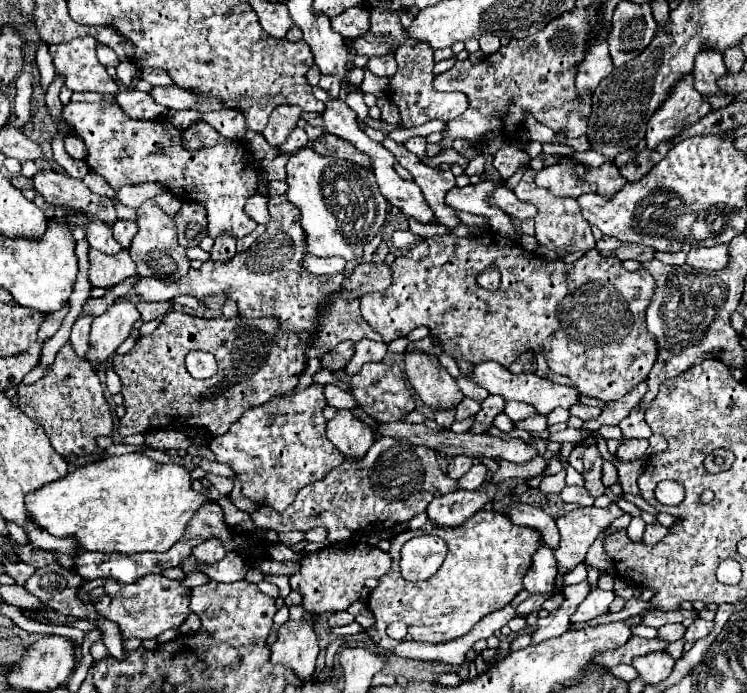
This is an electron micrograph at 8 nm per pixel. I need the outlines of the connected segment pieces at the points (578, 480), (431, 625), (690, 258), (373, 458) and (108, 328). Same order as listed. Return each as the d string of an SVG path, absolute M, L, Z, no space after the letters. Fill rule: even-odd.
M556 452L553 457L558 457L564 467L566 472L565 483L568 486L584 486L584 478L583 476L577 472L569 463L568 460L565 459L560 452Z
M493 510L475 512L469 520L465 520L459 528L443 528L439 524L425 522L419 530L405 530L391 538L391 570L381 576L379 586L373 588L369 596L369 610L375 616L375 626L367 630L369 638L381 648L393 648L397 642L387 636L385 628L391 622L405 622L409 626L407 638L415 642L429 644L445 644L465 636L483 616L505 608L521 590L523 590L523 574L531 566L531 558L541 546L541 536L533 532L533 528L515 526L505 514ZM433 534L441 536L447 546L447 558L427 580L409 582L399 572L399 552L403 544L415 536Z
M727 244L713 246L713 248L699 246L699 248L689 250L685 264L691 268L697 268L697 270L711 270L713 272L713 270L725 268L727 260L729 260L729 246Z
M375 434L375 444L363 458L345 460L323 480L303 488L285 512L259 506L259 510L251 514L251 520L257 528L275 532L307 532L321 526L327 530L329 542L341 542L357 532L373 534L409 522L415 514L423 512L435 496L455 492L457 488L457 482L441 472L435 450Z
M117 300L105 314L97 316L91 324L89 350L85 356L87 362L107 362L115 354L119 344L129 338L129 332L137 320L139 312L129 300Z

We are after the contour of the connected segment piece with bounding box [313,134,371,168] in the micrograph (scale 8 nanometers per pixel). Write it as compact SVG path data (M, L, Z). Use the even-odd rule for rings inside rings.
M325 134L323 138L319 138L315 144L313 144L313 150L321 156L331 156L331 158L345 158L345 160L351 160L355 164L363 164L365 168L371 166L371 160L359 152L355 146L347 144L343 138L339 136L331 136L331 134Z

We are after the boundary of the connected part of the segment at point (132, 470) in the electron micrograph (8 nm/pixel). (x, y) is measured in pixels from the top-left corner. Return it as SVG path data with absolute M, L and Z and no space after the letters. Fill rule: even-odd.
M137 452L79 466L67 476L29 492L25 500L27 518L51 536L73 538L77 546L87 552L167 552L185 534L187 522L197 508L207 502L207 492L197 492L191 488L191 472L185 466L163 464L159 470L155 466L157 462Z

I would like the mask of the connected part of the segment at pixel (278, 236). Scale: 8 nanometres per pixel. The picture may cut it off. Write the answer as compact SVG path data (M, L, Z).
M287 196L269 198L269 214L271 220L267 230L255 240L255 246L237 254L231 262L203 262L199 270L189 270L183 280L157 280L157 278L141 278L135 284L135 294L143 302L159 302L171 300L179 294L191 294L195 298L225 294L227 298L237 300L239 314L247 318L261 316L277 316L285 330L313 330L313 346L321 346L333 350L343 340L359 342L363 338L371 338L381 342L373 328L363 320L359 312L359 300L331 300L335 292L339 292L345 274L333 276L315 276L299 266L305 256L305 232L301 232L299 210L287 202Z

